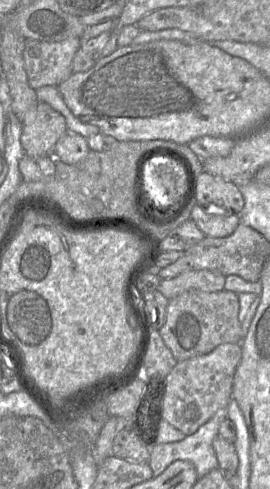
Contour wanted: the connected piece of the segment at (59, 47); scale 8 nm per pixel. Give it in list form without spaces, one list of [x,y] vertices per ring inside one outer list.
[[[79,37],[58,42],[26,39],[23,59],[29,85],[36,90],[67,80],[73,73],[73,58],[81,45]]]

